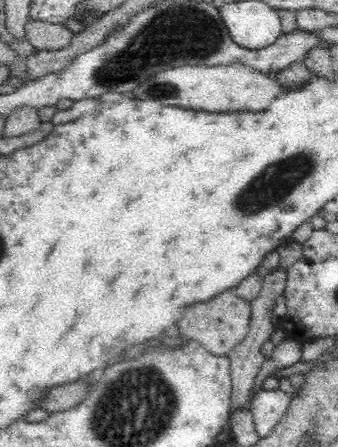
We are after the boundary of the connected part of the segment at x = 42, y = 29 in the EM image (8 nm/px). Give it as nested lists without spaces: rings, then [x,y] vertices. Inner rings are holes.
[[[29,16],[24,27],[28,32],[28,41],[42,51],[60,49],[72,37],[72,31],[64,22],[56,23]]]

